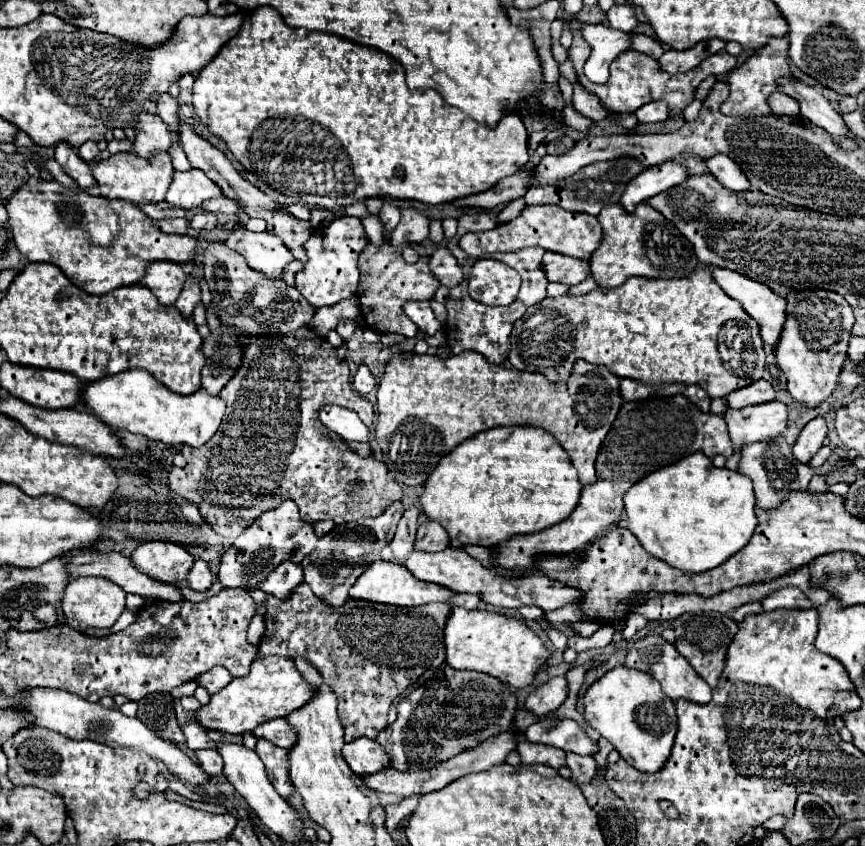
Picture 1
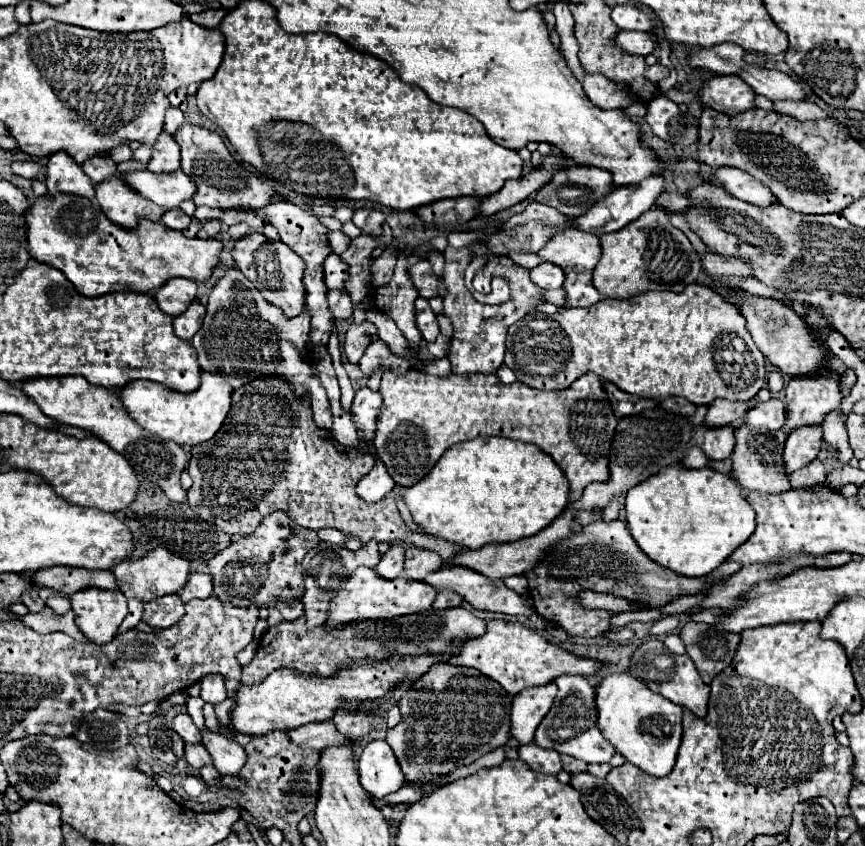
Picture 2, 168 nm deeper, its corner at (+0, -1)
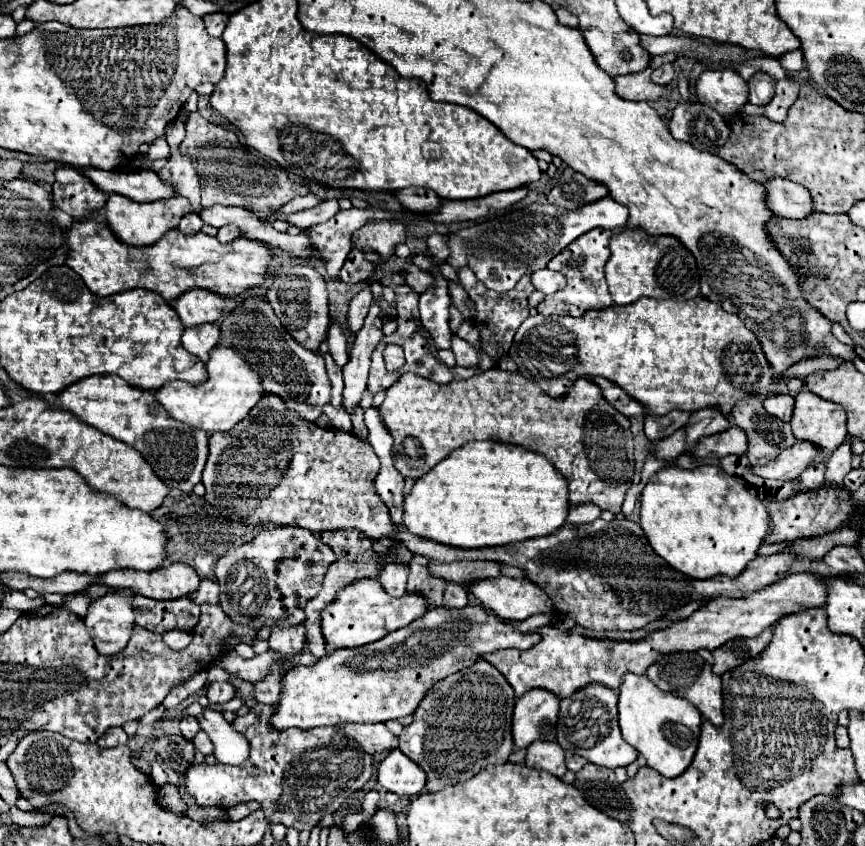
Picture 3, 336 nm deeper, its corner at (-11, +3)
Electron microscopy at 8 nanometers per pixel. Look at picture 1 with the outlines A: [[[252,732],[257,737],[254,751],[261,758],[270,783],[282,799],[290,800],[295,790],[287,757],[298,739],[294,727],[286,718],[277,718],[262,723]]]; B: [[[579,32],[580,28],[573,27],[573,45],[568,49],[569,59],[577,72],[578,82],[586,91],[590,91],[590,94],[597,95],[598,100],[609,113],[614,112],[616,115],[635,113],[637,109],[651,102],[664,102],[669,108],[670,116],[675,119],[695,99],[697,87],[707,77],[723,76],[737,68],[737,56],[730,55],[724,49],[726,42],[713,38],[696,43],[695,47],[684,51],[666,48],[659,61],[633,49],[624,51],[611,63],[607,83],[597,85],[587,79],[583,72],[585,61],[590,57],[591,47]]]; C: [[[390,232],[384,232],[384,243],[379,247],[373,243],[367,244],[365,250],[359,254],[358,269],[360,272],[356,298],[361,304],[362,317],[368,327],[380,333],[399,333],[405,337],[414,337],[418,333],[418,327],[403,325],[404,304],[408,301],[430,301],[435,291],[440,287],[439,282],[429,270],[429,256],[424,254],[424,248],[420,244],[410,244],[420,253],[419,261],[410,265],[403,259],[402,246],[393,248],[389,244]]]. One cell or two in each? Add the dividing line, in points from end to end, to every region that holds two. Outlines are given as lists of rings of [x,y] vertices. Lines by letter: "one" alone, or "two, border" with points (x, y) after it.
A: two, border (257, 738), (266, 738), (288, 750)
B: two, border (723, 49), (711, 54), (686, 71), (670, 73), (665, 71), (658, 61)
C: one

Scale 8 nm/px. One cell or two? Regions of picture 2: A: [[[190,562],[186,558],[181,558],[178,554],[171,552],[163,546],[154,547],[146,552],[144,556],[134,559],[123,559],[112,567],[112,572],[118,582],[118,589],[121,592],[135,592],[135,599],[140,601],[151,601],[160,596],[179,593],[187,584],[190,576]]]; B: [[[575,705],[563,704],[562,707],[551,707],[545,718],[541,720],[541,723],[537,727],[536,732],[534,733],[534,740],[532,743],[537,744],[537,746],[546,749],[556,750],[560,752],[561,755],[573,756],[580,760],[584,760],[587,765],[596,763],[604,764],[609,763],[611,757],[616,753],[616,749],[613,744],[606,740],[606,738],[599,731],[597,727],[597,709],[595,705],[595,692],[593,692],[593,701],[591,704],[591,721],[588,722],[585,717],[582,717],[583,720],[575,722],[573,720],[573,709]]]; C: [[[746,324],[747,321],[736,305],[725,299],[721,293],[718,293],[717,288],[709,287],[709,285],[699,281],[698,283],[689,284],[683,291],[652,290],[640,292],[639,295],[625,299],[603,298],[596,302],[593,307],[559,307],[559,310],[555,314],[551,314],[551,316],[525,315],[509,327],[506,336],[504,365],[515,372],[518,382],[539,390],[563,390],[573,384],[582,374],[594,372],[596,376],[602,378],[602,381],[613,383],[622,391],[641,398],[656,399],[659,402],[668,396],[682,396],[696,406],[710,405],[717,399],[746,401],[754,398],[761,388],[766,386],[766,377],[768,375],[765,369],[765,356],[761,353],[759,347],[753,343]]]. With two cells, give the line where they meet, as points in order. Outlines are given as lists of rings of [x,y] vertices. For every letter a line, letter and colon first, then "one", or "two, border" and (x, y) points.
A: one
B: one
C: one

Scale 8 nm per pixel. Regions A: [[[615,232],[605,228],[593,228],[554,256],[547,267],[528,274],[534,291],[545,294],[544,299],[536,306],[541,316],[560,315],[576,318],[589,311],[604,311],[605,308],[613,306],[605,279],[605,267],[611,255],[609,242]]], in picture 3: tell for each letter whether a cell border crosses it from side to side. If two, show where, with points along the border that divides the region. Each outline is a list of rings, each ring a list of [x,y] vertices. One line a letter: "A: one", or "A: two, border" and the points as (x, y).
A: two, border (547, 266), (549, 269), (558, 271), (563, 276), (564, 286), (557, 291), (545, 295)

